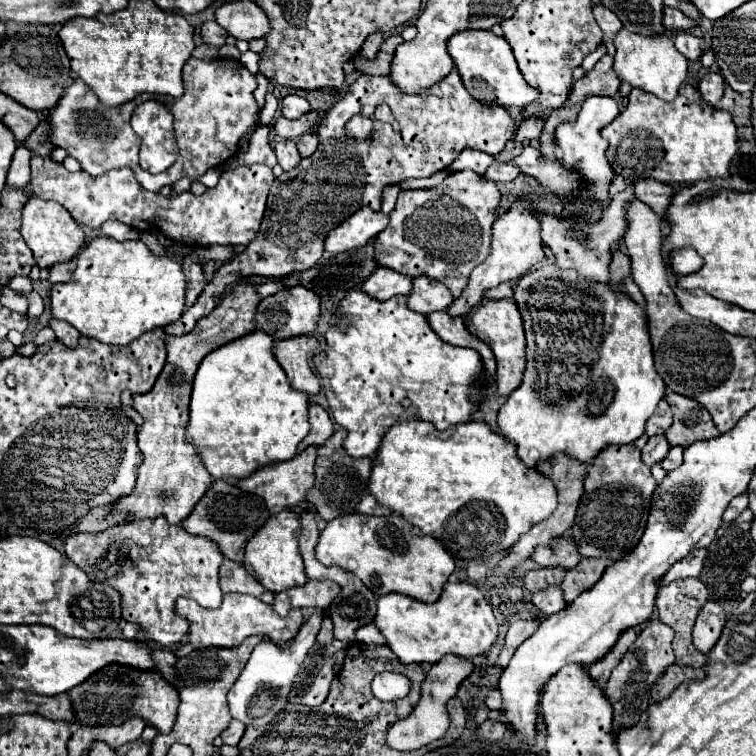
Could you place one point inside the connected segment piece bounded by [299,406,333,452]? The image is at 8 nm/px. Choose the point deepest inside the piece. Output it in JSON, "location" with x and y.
{"location":[321,426]}

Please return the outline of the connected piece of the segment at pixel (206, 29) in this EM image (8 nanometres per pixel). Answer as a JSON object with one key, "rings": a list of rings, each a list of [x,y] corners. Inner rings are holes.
{"rings":[[[205,22],[201,34],[203,34],[203,42],[213,44],[213,46],[223,46],[225,36],[227,36],[227,32],[217,22]]]}

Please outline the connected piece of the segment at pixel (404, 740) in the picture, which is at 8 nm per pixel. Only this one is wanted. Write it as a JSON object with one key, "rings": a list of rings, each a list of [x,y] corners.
{"rings":[[[445,656],[445,660],[441,660],[439,664],[433,664],[421,684],[421,698],[419,698],[417,706],[413,708],[413,712],[405,720],[395,722],[389,728],[387,744],[393,750],[419,750],[419,748],[439,740],[449,728],[447,700],[457,694],[459,684],[471,674],[471,670],[473,670],[473,664],[469,660],[457,658],[457,656]]]}

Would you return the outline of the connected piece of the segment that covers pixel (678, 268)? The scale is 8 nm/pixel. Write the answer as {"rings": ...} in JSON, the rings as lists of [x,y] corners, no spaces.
{"rings":[[[681,248],[681,252],[669,256],[669,266],[675,276],[687,276],[689,272],[697,272],[697,268],[701,268],[701,256],[697,256],[693,248]]]}

